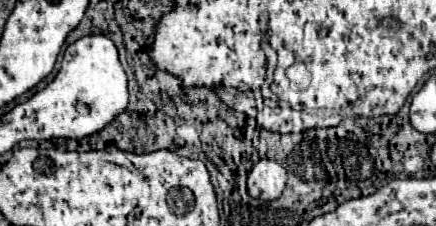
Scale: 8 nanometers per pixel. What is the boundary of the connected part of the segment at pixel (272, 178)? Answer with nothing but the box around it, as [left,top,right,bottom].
[247,160,287,200]

